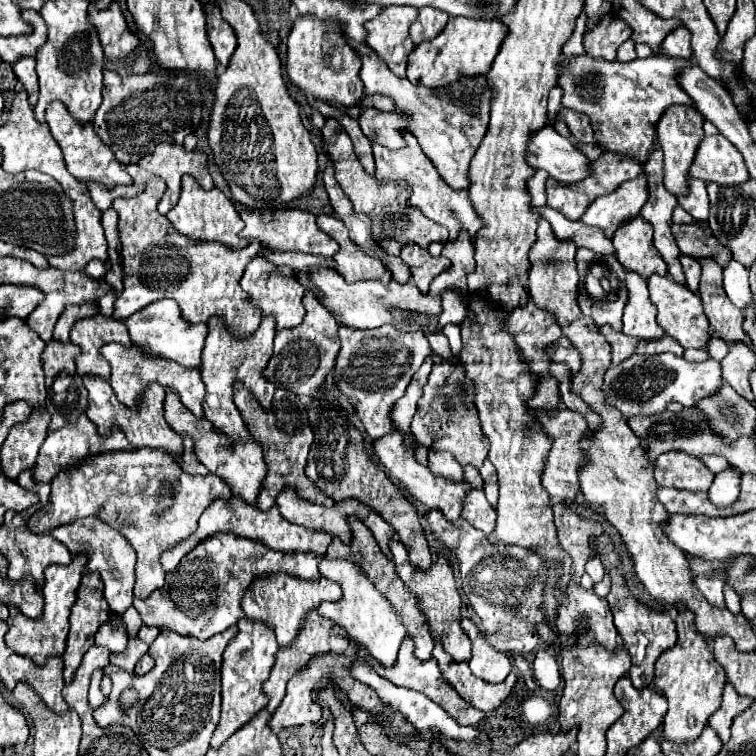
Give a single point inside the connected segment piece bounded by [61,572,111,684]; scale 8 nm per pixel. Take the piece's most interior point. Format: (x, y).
(89, 610)

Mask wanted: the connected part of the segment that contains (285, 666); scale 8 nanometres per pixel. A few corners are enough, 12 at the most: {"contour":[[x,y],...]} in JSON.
{"contour":[[307,616],[291,650],[279,650],[263,684],[273,714],[289,678],[315,656],[345,654],[343,628]]}

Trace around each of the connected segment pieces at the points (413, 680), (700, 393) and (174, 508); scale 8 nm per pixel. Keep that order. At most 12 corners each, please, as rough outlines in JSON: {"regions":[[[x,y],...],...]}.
{"regions":[[[401,642],[391,670],[379,670],[397,686],[423,692],[461,726],[485,718],[443,680],[433,658],[413,656]],[[633,354],[601,392],[625,420],[693,406],[721,386],[717,360]],[[161,450],[105,452],[51,482],[27,520],[47,534],[97,516],[137,552],[133,596],[195,532],[215,474]]]}

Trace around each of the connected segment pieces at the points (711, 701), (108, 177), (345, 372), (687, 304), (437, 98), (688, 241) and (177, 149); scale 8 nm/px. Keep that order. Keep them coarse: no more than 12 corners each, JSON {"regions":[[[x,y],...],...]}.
{"regions":[[[693,614],[655,662],[669,702],[661,734],[695,742],[721,704],[725,674]],[[61,102],[47,124],[67,170],[107,188],[133,178],[93,130],[67,116]],[[339,328],[333,368],[371,440],[431,346],[423,330]],[[651,274],[657,324],[683,348],[711,332],[701,298],[671,274]],[[369,48],[365,94],[389,96],[443,180],[467,190],[489,126],[485,74],[443,88],[395,76]],[[673,226],[681,254],[715,258],[727,266],[725,250],[709,228]],[[163,142],[139,162],[167,182],[157,206],[167,214],[177,204],[183,174],[203,190],[213,188],[207,156]]]}

